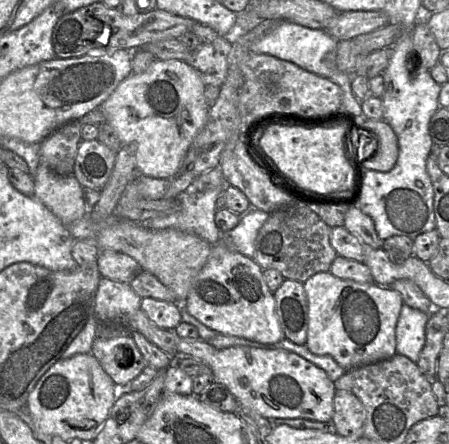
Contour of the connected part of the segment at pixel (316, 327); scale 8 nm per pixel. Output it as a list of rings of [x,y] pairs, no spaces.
[[[319,272],[304,283],[308,303],[308,330],[305,345],[314,354],[330,355],[346,370],[393,357],[396,326],[403,298],[390,286],[358,283]]]

